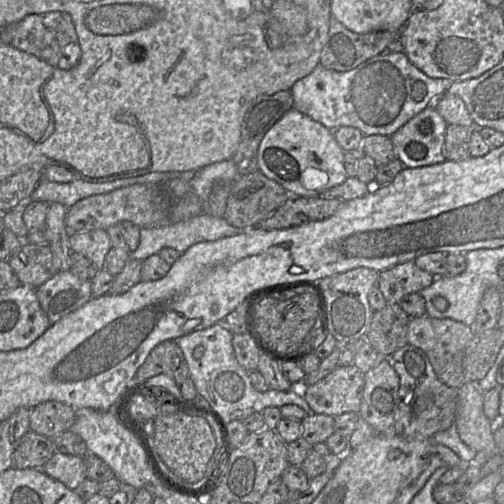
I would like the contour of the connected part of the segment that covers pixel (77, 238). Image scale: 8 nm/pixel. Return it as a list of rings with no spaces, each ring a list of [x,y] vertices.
[[[92,230],[69,235],[71,252],[79,253],[89,259],[99,271],[103,270],[107,254],[112,248],[106,230]]]

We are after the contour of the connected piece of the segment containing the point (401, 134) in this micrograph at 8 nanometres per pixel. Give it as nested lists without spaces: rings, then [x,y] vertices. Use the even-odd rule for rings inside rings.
[[[435,105],[427,106],[390,136],[396,157],[405,168],[418,168],[445,161],[447,126]]]

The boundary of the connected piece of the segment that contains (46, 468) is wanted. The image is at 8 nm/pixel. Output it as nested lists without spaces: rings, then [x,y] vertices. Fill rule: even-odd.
[[[55,453],[41,468],[49,477],[60,481],[70,490],[76,489],[86,477],[83,458]]]

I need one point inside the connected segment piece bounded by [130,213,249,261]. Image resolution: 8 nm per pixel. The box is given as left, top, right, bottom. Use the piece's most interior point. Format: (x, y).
(180, 236)

